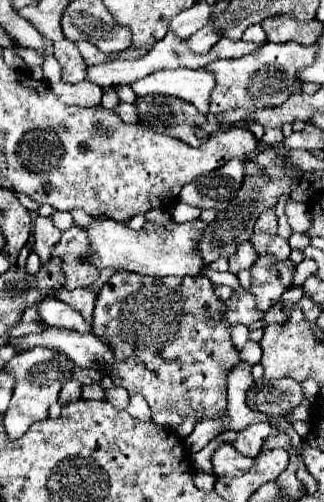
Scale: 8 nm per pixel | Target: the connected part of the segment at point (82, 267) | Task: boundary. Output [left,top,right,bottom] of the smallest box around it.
[53,226,99,290]

